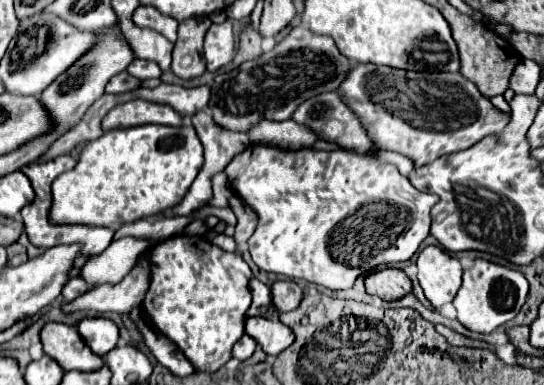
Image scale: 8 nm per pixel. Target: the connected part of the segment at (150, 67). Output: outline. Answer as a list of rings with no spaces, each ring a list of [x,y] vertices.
[[[134,59],[126,71],[128,71],[130,75],[142,79],[142,81],[144,81],[144,79],[152,79],[152,77],[160,77],[160,75],[162,75],[160,67],[158,67],[154,61],[144,61],[144,59]]]

